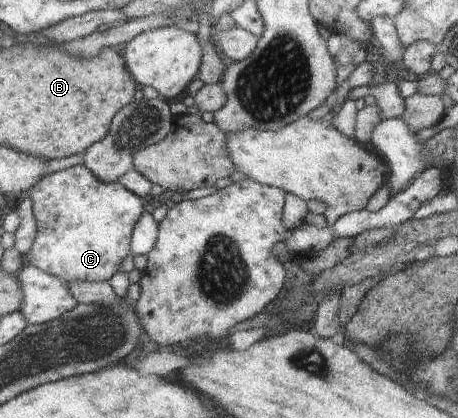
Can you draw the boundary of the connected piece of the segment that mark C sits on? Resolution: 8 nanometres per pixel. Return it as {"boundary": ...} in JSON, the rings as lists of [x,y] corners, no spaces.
{"boundary":[[[86,165],[72,166],[53,174],[48,174],[31,188],[29,197],[34,202],[33,214],[36,218],[38,235],[25,257],[30,266],[44,270],[44,273],[60,277],[68,283],[85,281],[106,283],[120,272],[124,257],[132,255],[132,234],[136,224],[144,216],[146,200],[126,189],[119,181],[107,184],[100,181]]]}

